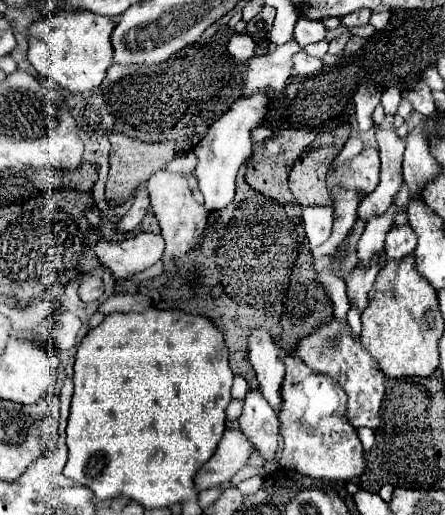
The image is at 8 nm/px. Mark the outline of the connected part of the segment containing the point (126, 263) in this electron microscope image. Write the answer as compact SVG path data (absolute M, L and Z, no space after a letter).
M141 232L135 238L123 240L119 244L111 244L101 240L95 246L95 254L107 266L115 280L121 280L117 286L117 292L131 292L135 294L137 286L127 282L127 278L135 272L147 270L155 262L159 262L161 252L163 252L163 236L161 234L151 234L151 232Z

